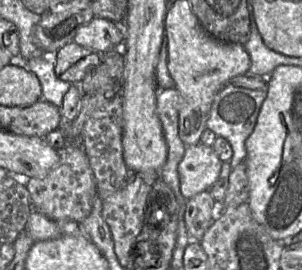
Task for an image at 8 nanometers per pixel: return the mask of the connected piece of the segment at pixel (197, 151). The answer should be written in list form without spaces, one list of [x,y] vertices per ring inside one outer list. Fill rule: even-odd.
[[[201,143],[187,146],[178,165],[180,189],[189,199],[194,195],[210,190],[220,178],[222,161],[211,146]]]

